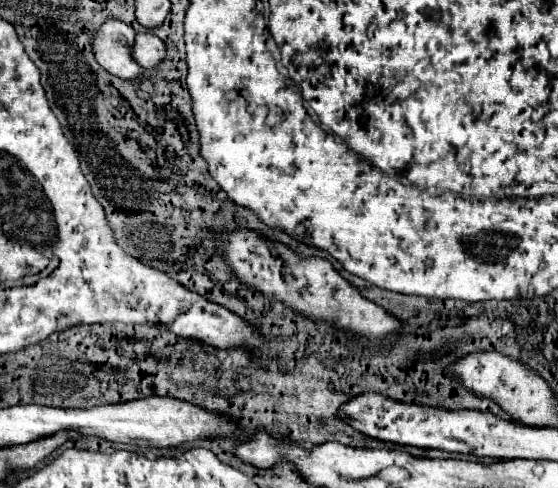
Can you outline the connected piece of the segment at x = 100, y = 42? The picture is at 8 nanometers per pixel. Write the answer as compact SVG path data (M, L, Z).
M106 20L92 34L92 50L96 62L118 78L136 78L142 68L130 56L134 36L136 32L128 24L120 20Z

